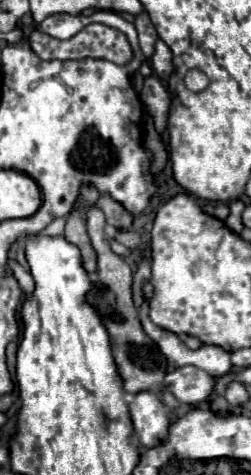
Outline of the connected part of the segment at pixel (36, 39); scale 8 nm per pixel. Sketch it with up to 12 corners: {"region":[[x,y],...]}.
{"region":[[100,23],[72,39],[34,29],[29,45],[41,59],[132,59],[128,39]]}

